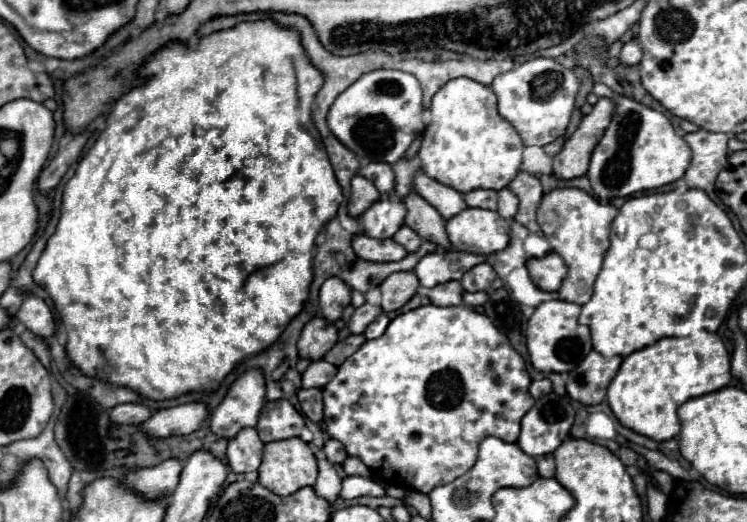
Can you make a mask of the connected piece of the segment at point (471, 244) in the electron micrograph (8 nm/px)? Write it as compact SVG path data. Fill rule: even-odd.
M465 208L447 220L447 236L457 252L489 256L509 244L509 222L493 210Z

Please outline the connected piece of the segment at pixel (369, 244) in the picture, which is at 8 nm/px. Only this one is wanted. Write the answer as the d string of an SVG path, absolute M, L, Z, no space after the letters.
M357 234L351 244L359 258L371 262L393 262L393 260L403 260L407 256L407 250L391 238L377 240L367 234Z

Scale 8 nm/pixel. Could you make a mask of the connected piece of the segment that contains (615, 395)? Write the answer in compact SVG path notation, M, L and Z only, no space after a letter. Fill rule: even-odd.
M697 332L687 338L661 338L623 358L617 376L607 390L607 402L617 420L651 440L671 440L679 434L677 408L689 398L725 388L731 382L731 356L723 340L713 332Z

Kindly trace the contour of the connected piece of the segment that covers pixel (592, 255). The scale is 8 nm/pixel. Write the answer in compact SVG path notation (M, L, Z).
M555 188L541 196L537 222L547 236L553 252L557 252L569 268L569 274L559 288L561 300L583 306L591 298L595 278L609 248L609 230L615 216L617 208L613 204L601 204L581 188Z

